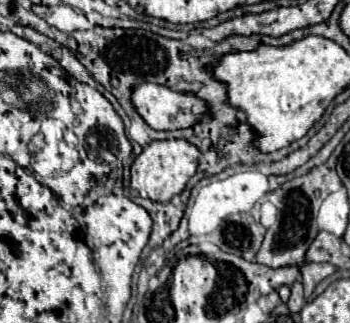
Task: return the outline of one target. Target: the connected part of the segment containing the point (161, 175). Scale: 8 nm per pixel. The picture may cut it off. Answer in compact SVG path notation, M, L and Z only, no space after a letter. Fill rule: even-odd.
M171 139L171 141L153 141L149 143L141 155L131 165L131 187L139 191L141 197L169 203L175 195L183 191L187 181L195 175L199 163L199 149L185 139Z

